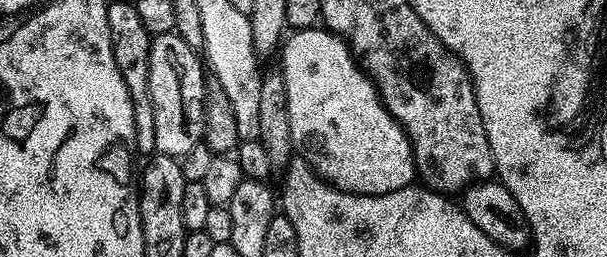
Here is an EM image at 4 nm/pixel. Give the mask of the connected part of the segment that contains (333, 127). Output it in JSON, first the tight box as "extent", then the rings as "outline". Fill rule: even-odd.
{"extent":[280,27,415,197],"outline":[[[325,27],[291,32],[281,46],[281,53],[280,72],[286,80],[286,102],[292,139],[306,164],[327,185],[344,193],[367,197],[403,189],[415,180],[414,152],[410,150],[410,141],[406,138],[405,131],[386,110],[374,82],[366,76],[354,54],[350,52],[349,45],[337,33],[332,33]]]}

